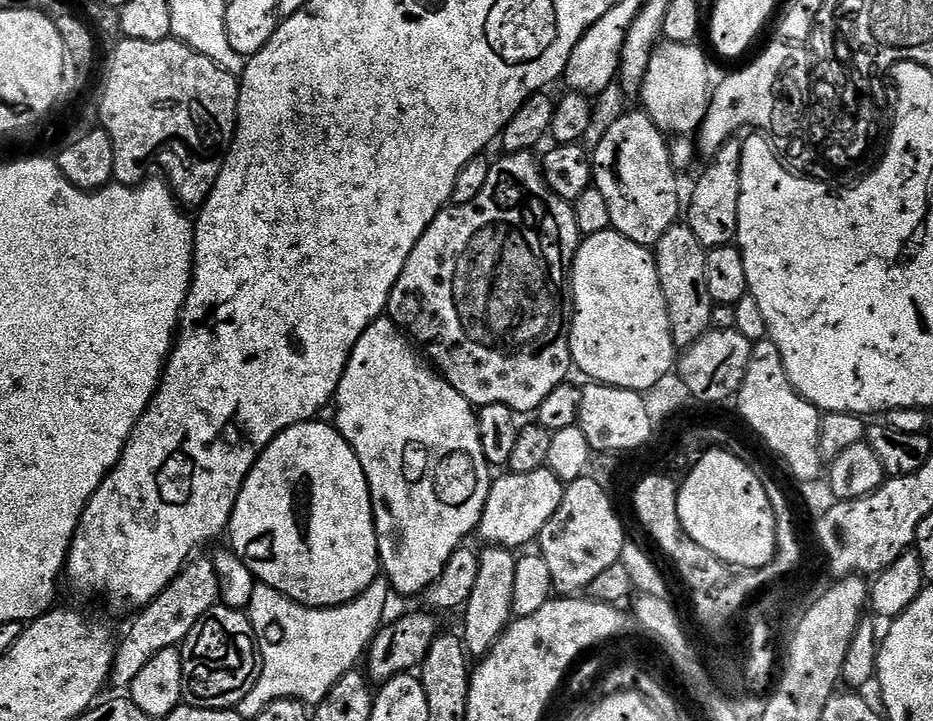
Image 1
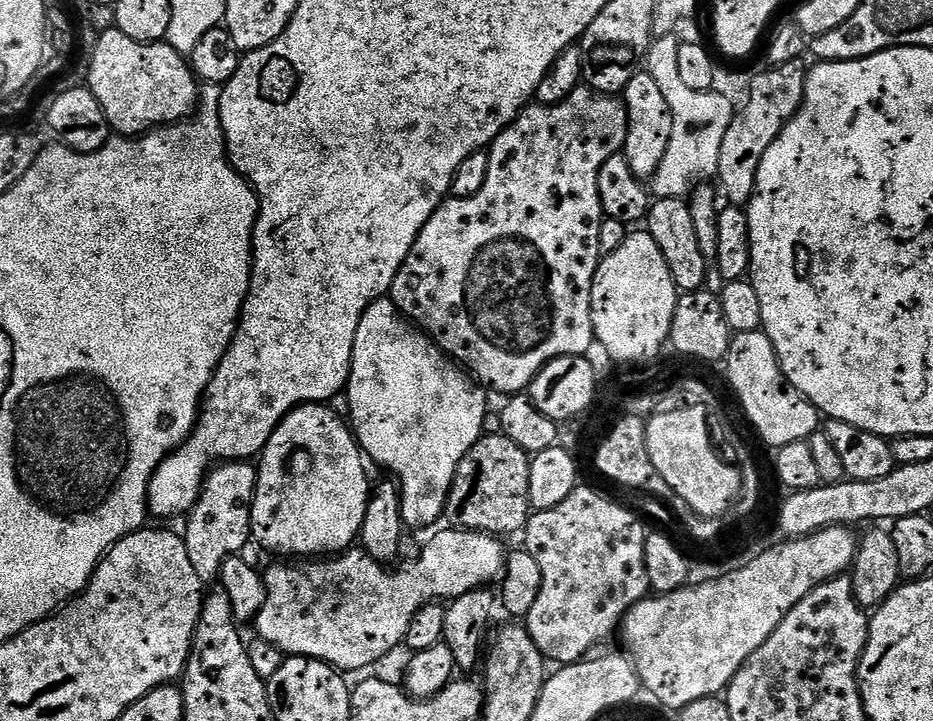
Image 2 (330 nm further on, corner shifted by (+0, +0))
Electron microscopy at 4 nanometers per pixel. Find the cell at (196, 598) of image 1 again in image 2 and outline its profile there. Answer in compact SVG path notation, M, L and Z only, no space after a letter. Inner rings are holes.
M242 460L215 465L204 477L198 502L187 513L188 525L182 528L186 554L190 554L190 563L205 586L219 581L225 562L252 540L252 503L256 497L257 471L255 463Z

